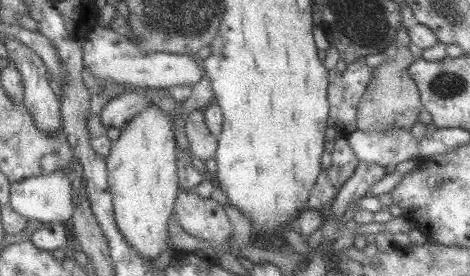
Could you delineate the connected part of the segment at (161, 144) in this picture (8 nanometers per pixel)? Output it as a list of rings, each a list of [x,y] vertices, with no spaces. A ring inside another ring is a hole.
[[[150,103],[138,115],[124,123],[120,136],[111,144],[108,156],[105,158],[107,168],[107,186],[112,199],[112,212],[116,229],[122,234],[124,242],[128,243],[140,257],[154,260],[160,253],[174,249],[167,234],[167,222],[173,213],[173,204],[180,188],[177,182],[177,166],[175,138],[172,123],[167,110],[159,109]]]

